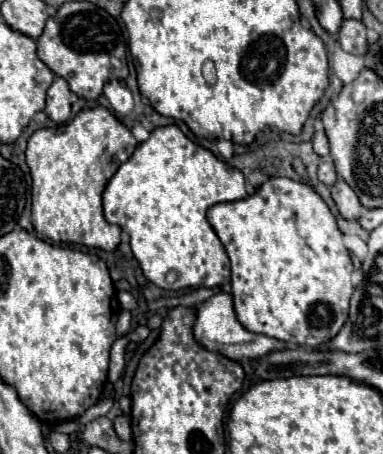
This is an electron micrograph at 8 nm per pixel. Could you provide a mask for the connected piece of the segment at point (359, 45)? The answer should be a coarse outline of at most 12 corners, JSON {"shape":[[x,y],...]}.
{"shape":[[344,19],[338,33],[342,51],[364,55],[366,27]]}

